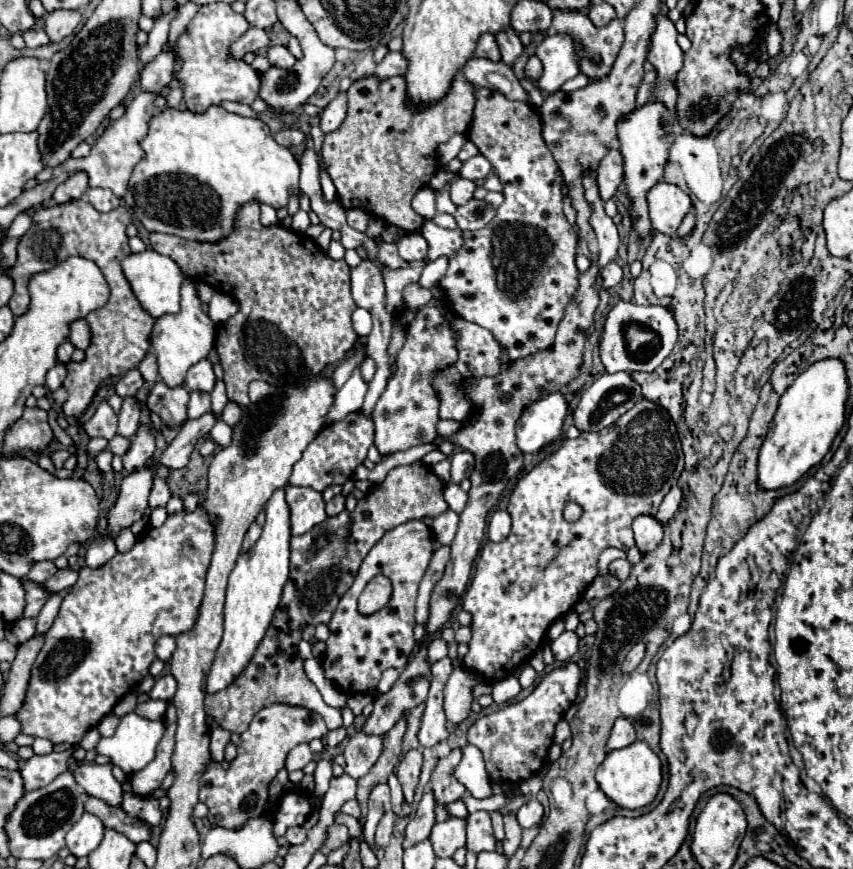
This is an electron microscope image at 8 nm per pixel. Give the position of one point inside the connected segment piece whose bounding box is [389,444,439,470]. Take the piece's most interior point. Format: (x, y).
(418, 452)

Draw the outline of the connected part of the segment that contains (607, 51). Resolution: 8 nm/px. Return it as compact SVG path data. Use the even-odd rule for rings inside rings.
M555 10L555 12L553 12L553 24L551 24L551 28L549 28L547 32L543 32L543 34L535 34L535 40L531 42L531 46L527 46L525 52L523 52L523 56L513 64L515 76L517 76L521 82L525 80L523 68L525 68L527 56L533 54L535 44L539 44L539 40L543 40L543 36L555 34L555 32L569 32L569 34L575 36L575 40L579 42L579 44L577 44L577 52L579 52L579 56L581 56L581 62L579 62L581 72L587 74L587 76L593 78L593 80L599 80L599 78L603 78L603 76L607 76L607 74L611 72L613 62L615 62L615 58L617 58L617 54L619 54L619 48L621 48L621 44L623 44L623 24L621 24L621 20L615 18L615 20L609 22L607 26L597 28L597 26L591 24L591 20L587 18L587 14L583 14L583 12L579 12L579 10L567 10L567 12Z

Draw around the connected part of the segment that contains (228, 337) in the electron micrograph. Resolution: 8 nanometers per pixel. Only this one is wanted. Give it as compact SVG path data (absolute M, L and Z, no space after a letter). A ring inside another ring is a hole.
M245 202L237 212L233 232L217 242L185 240L159 232L151 232L149 240L153 250L173 258L187 278L195 282L203 280L205 284L211 284L213 290L229 294L239 302L239 312L217 326L215 350L219 352L219 362L225 372L223 382L227 384L227 396L241 408L247 408L249 404L247 388L251 380L265 380L277 386L281 384L279 376L291 366L311 366L311 374L319 374L327 364L343 360L357 344L359 336L351 326L351 314L357 304L351 296L351 268L347 262L331 260L307 234L299 234L281 224L263 226L259 222L259 202Z

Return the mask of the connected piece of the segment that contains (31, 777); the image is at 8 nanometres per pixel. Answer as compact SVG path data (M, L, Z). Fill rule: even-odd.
M49 752L43 756L31 756L21 768L25 790L35 790L47 786L55 776L67 770L67 760L71 752Z

